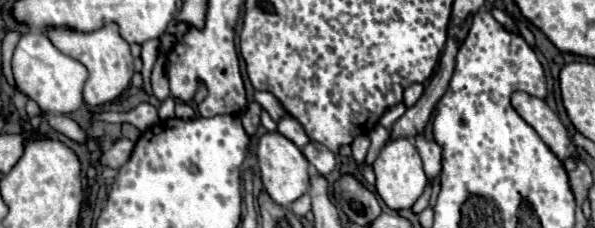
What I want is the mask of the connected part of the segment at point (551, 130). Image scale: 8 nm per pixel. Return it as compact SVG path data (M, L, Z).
M514 92L512 106L562 162L568 158L574 158L578 162L578 152L568 136L568 130L544 100L534 98L526 92Z

